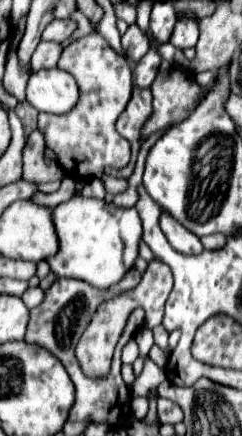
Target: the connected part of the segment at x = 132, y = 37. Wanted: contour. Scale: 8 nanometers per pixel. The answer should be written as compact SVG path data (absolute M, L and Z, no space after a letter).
M132 24L126 30L126 34L122 36L122 48L126 52L126 58L132 62L132 66L136 66L138 60L148 52L150 40L148 40L148 36L136 24Z

